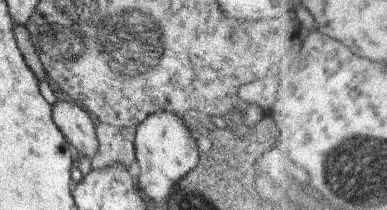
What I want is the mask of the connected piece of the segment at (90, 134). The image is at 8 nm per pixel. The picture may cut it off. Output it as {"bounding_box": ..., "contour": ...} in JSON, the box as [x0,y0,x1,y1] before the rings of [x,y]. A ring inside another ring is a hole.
{"bounding_box":[52,96,98,155],"contour":[[[58,96],[58,101],[52,105],[52,121],[78,153],[94,155],[98,147],[95,125],[84,108]]]}

